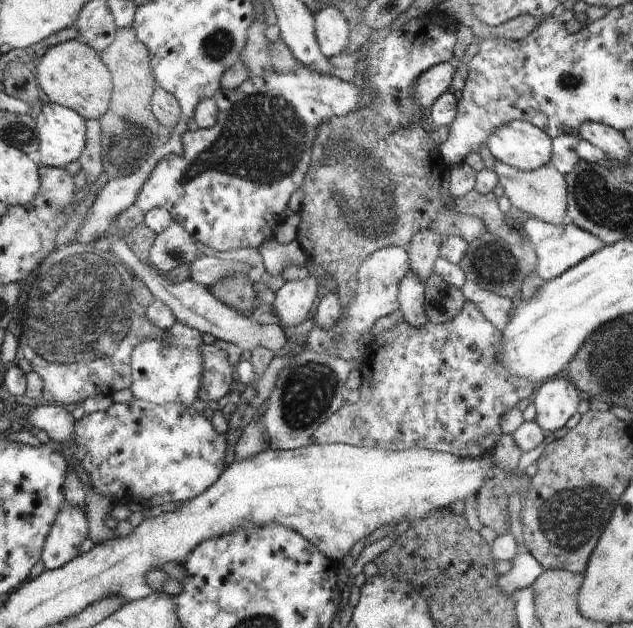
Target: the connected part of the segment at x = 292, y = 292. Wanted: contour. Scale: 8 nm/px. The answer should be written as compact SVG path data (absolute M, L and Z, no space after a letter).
M310 274L307 279L287 281L275 292L273 305L279 324L285 332L309 317L313 299L317 297L315 278Z

